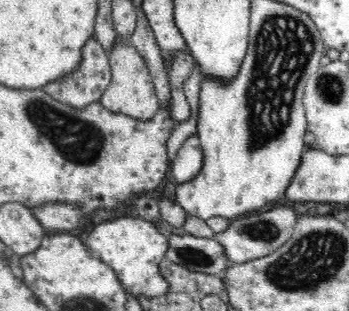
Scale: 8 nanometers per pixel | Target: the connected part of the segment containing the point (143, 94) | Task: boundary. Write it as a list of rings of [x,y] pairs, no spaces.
[[[122,38],[114,45],[114,50],[107,57],[109,57],[109,65],[111,65],[111,80],[101,96],[100,103],[115,114],[121,112],[135,120],[145,122],[151,120],[155,116],[155,112],[159,110],[160,102],[145,59]]]

